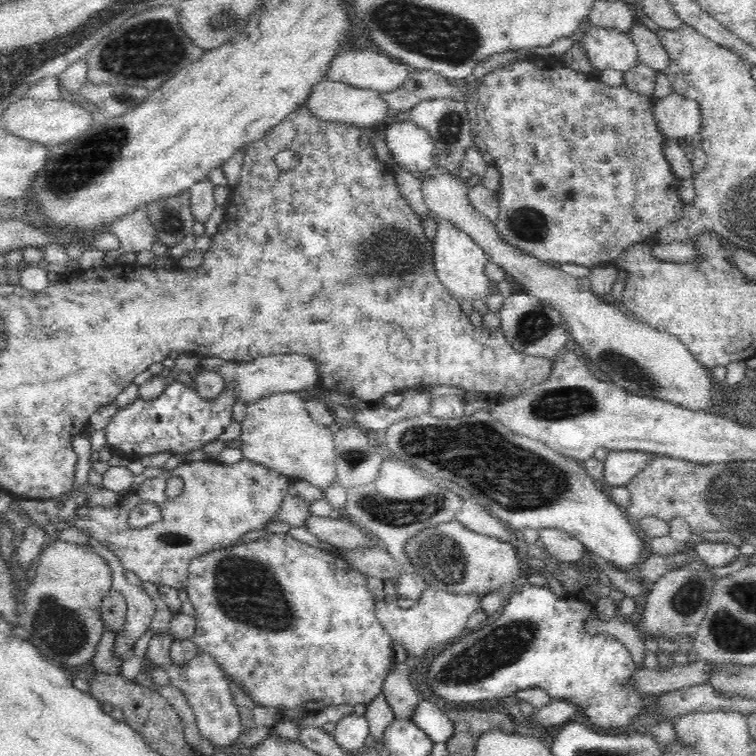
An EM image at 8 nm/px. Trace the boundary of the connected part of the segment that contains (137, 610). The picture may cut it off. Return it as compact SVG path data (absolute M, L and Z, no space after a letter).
M88 534L88 540L92 550L100 553L108 561L108 565L114 568L112 586L119 590L127 600L126 626L120 632L115 644L116 655L120 655L122 660L127 660L134 648L133 644L142 636L146 636L146 632L151 629L150 626L152 626L154 614L156 614L156 604L144 591L142 585L130 584L127 581L123 569L120 567L120 559L110 549L90 534Z

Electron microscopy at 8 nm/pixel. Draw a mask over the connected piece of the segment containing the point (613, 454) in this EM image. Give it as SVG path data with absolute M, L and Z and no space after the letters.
M609 451L603 460L603 478L612 486L625 486L653 455L646 452Z

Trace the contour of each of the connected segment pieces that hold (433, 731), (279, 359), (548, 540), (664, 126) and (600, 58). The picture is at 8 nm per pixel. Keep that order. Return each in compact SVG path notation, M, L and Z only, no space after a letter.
M419 700L411 712L411 721L434 743L446 743L454 734L454 725L432 700Z
M282 354L268 357L258 357L255 359L247 359L243 362L228 361L220 358L200 358L200 369L206 372L215 372L221 374L222 381L225 383L225 389L232 389L234 393L233 399L244 404L254 404L264 397L277 393L296 393L297 391L316 389L318 383L317 364L311 359L301 354Z
M542 528L540 538L549 554L560 562L575 564L578 560L586 559L587 548L576 537L558 528Z
M674 92L665 99L654 100L654 117L665 138L694 138L704 126L700 103Z
M590 25L587 35L580 41L584 41L596 69L614 69L625 73L641 64L638 46L629 33Z

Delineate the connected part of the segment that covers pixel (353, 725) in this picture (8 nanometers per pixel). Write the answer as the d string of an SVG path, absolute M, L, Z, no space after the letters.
M353 712L344 715L337 723L334 736L345 750L359 751L369 735L369 723L365 716Z

